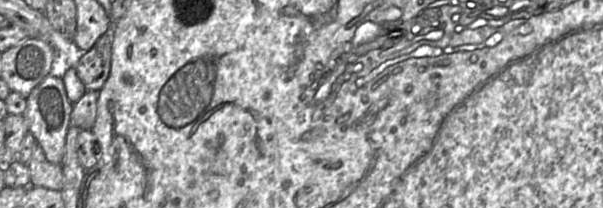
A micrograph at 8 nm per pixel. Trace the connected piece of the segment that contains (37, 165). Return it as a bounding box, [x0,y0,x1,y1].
[27,145,64,191]

